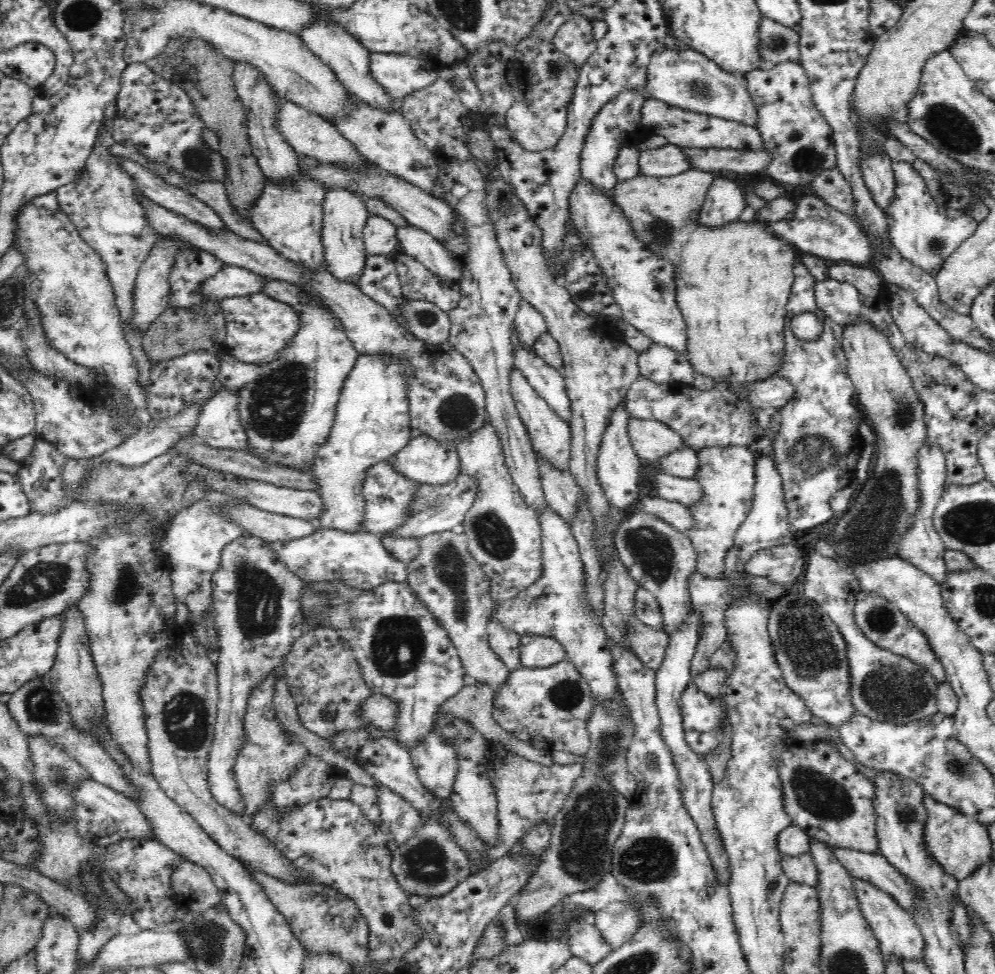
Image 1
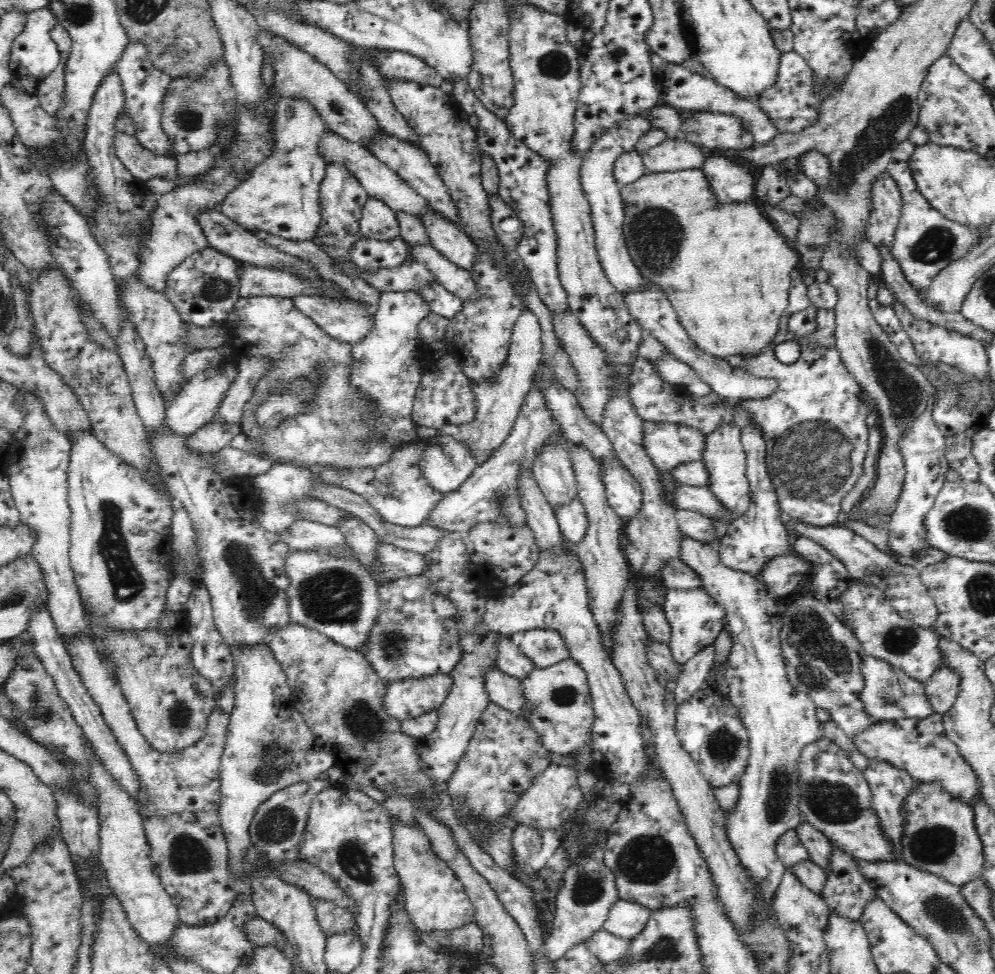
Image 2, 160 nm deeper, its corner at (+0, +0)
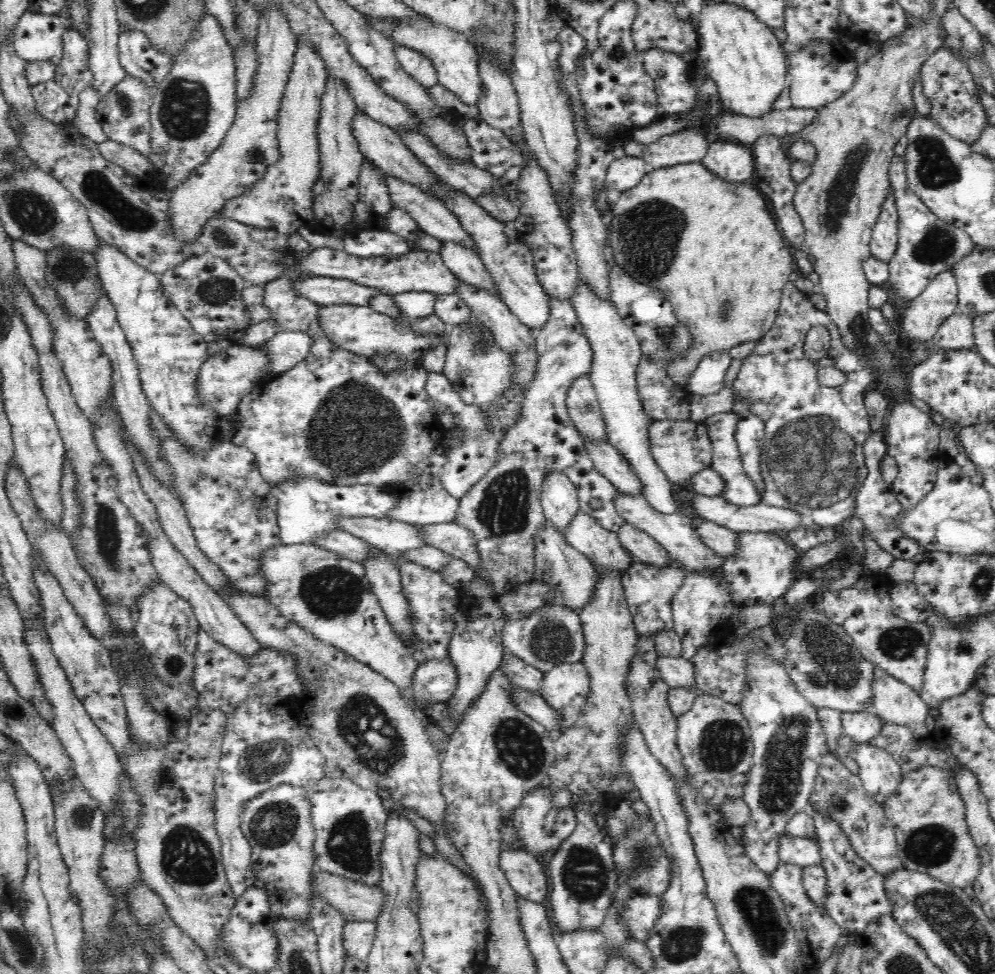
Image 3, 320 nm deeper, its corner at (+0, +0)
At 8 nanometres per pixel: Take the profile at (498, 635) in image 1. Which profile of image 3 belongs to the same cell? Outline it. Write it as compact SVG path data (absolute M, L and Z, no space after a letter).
M504 648L502 671L504 671L504 675L510 677L510 682L516 687L534 694L539 694L544 673L538 670L538 668L526 664L526 662L514 656L506 648Z

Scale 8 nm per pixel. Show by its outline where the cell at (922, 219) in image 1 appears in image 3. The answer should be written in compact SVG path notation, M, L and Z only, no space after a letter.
M896 155L889 166L891 192L896 201L899 217L897 250L889 263L887 285L902 300L914 300L924 292L928 284L939 274L950 271L956 262L979 248L970 236L953 224L939 220L920 197L909 189L903 157Z

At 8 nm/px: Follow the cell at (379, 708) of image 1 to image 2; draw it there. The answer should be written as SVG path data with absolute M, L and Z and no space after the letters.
M431 674L426 678L406 678L406 680L396 681L389 684L389 688L384 698L384 707L387 714L400 722L418 718L422 714L428 714L432 710L438 711L442 703L446 701L453 685L451 675Z

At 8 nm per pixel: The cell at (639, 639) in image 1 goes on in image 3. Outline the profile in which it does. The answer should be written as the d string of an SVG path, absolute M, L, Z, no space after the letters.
M658 656L656 664L670 689L692 689L695 686L695 671L691 661L681 656Z

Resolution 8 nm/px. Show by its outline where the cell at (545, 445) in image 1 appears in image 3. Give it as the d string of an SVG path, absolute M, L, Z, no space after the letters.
M550 472L543 481L540 500L544 517L564 536L579 510L576 487L563 472Z

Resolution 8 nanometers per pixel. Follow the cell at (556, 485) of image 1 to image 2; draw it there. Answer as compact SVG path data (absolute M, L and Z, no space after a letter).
M574 498L564 506L556 506L554 513L565 539L572 544L580 544L588 528L588 517L582 501Z

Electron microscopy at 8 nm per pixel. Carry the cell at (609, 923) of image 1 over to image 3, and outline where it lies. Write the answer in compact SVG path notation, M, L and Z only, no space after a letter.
M636 895L622 908L622 917L626 921L626 927L630 929L632 938L646 942L650 938L658 916L662 910L662 896L660 895Z

